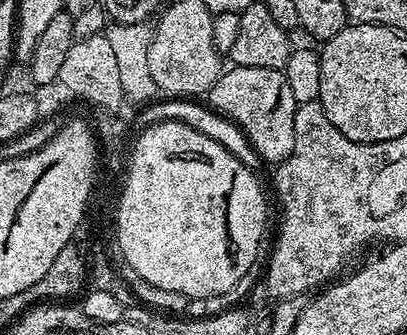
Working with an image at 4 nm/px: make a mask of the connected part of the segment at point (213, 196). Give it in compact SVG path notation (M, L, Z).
M169 120L152 124L135 137L135 149L130 149L129 163L125 168L127 181L123 184L123 197L117 200L117 220L119 218L119 244L118 251L123 253L124 258L141 274L153 282L153 286L161 286L161 290L177 290L177 294L186 296L212 296L213 294L225 294L225 290L233 290L241 278L252 271L255 259L259 256L259 243L263 240L263 231L267 228L267 200L263 197L263 188L252 169L247 168L224 146L219 145L213 138L206 137L181 121Z

